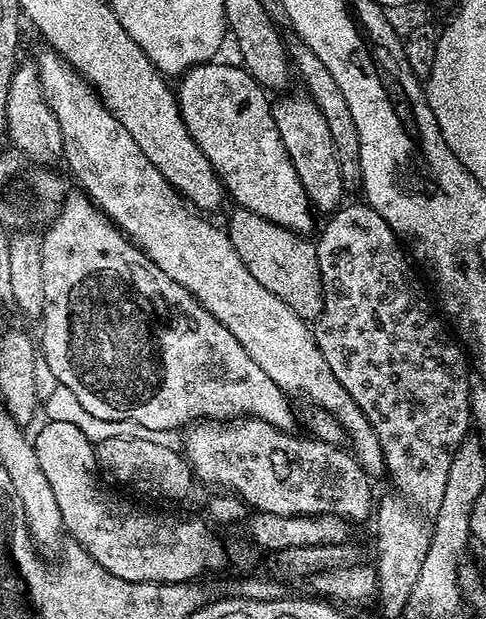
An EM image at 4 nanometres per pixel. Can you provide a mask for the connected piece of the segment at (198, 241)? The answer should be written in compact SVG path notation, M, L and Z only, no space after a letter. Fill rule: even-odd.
M44 49L34 62L38 67L43 97L56 117L56 122L60 123L60 134L63 135L61 156L66 159L67 167L74 172L75 179L83 185L79 186L86 196L133 244L148 255L148 259L152 259L152 263L156 263L156 267L160 267L160 271L164 271L164 275L168 275L168 279L183 285L220 324L228 327L232 335L236 335L240 347L244 347L244 351L248 351L248 355L256 359L260 371L264 371L264 375L268 375L272 383L276 383L290 395L303 393L309 404L332 414L348 445L350 441L352 455L358 460L358 466L366 472L367 477L377 479L378 476L383 476L386 473L386 460L380 447L380 439L372 423L368 423L364 411L360 411L356 399L352 399L344 383L340 383L340 379L332 375L332 367L328 367L328 359L324 359L316 343L313 328L275 293L268 291L268 287L263 287L256 283L256 279L252 279L252 271L244 267L240 255L236 255L236 247L232 247L229 232L225 228L217 229L212 222L205 221L202 218L205 216L195 212L182 194L166 182L164 175L160 175L160 171L156 171L152 163L148 163L148 155L144 155L144 151L136 147L136 139L132 139L132 135L128 135L128 131L124 131L121 123L114 118L112 111L108 111L96 90L65 59L51 49Z

